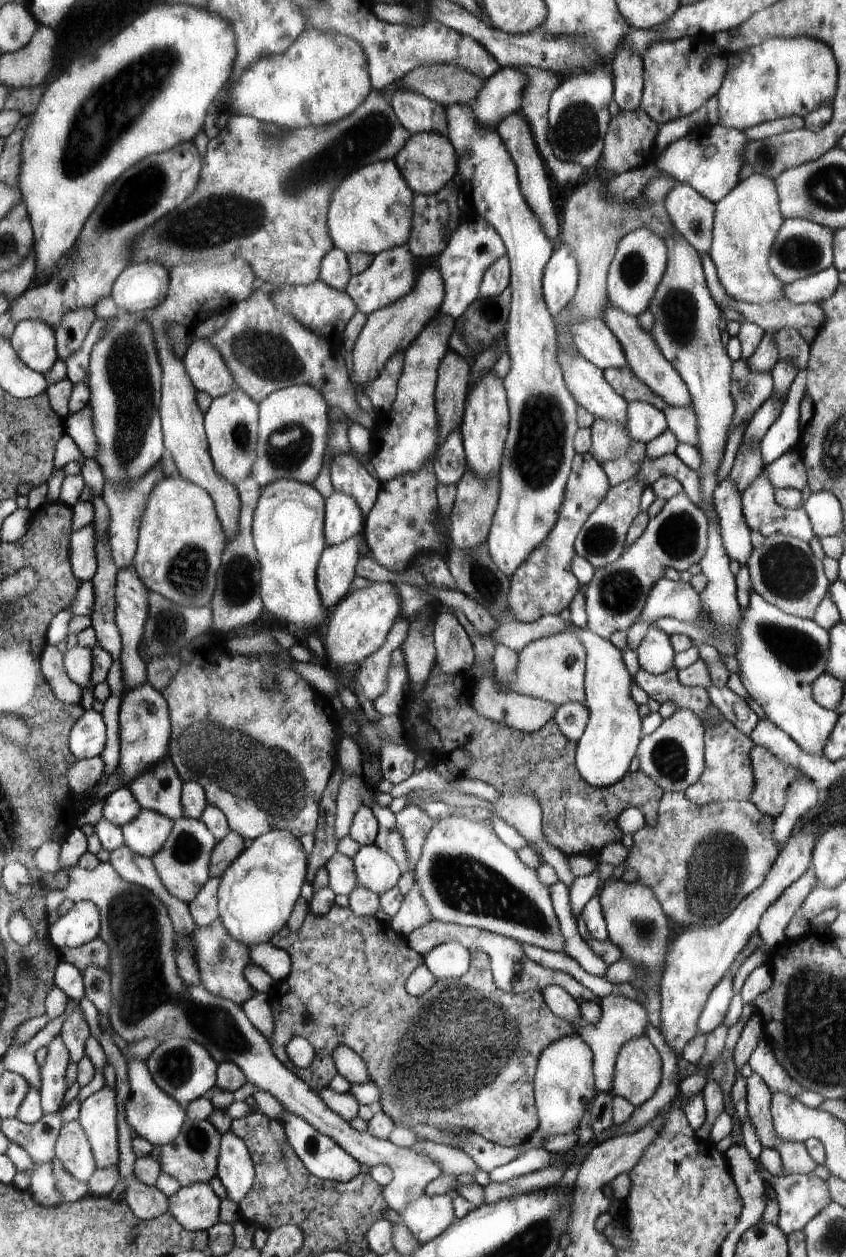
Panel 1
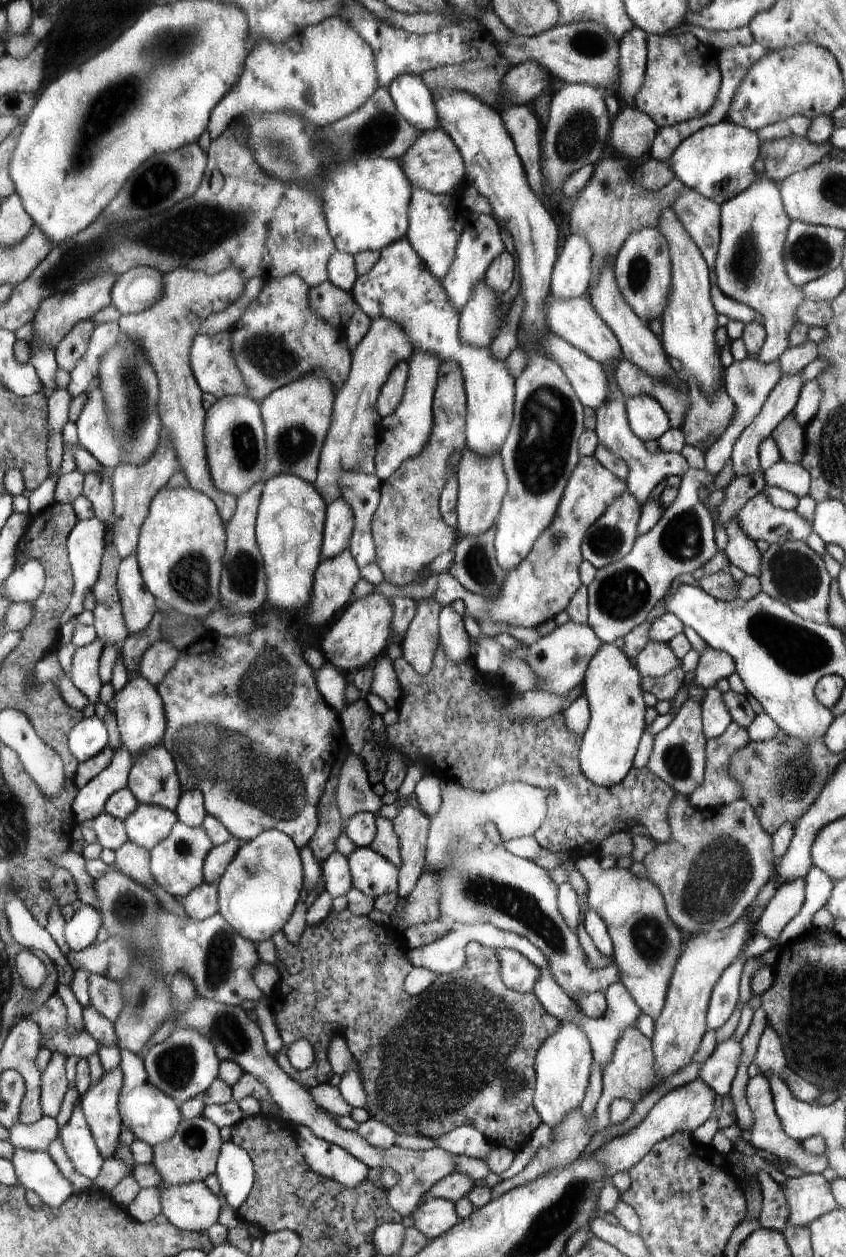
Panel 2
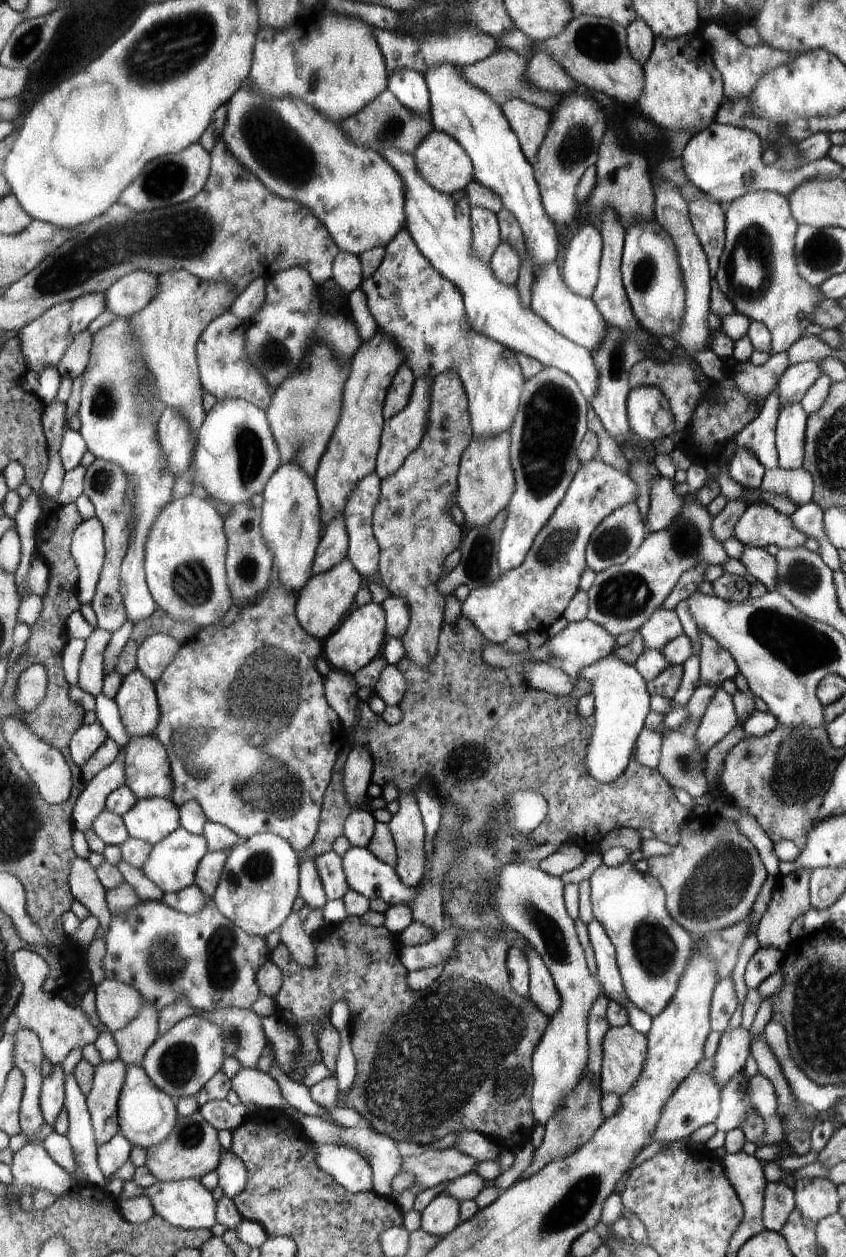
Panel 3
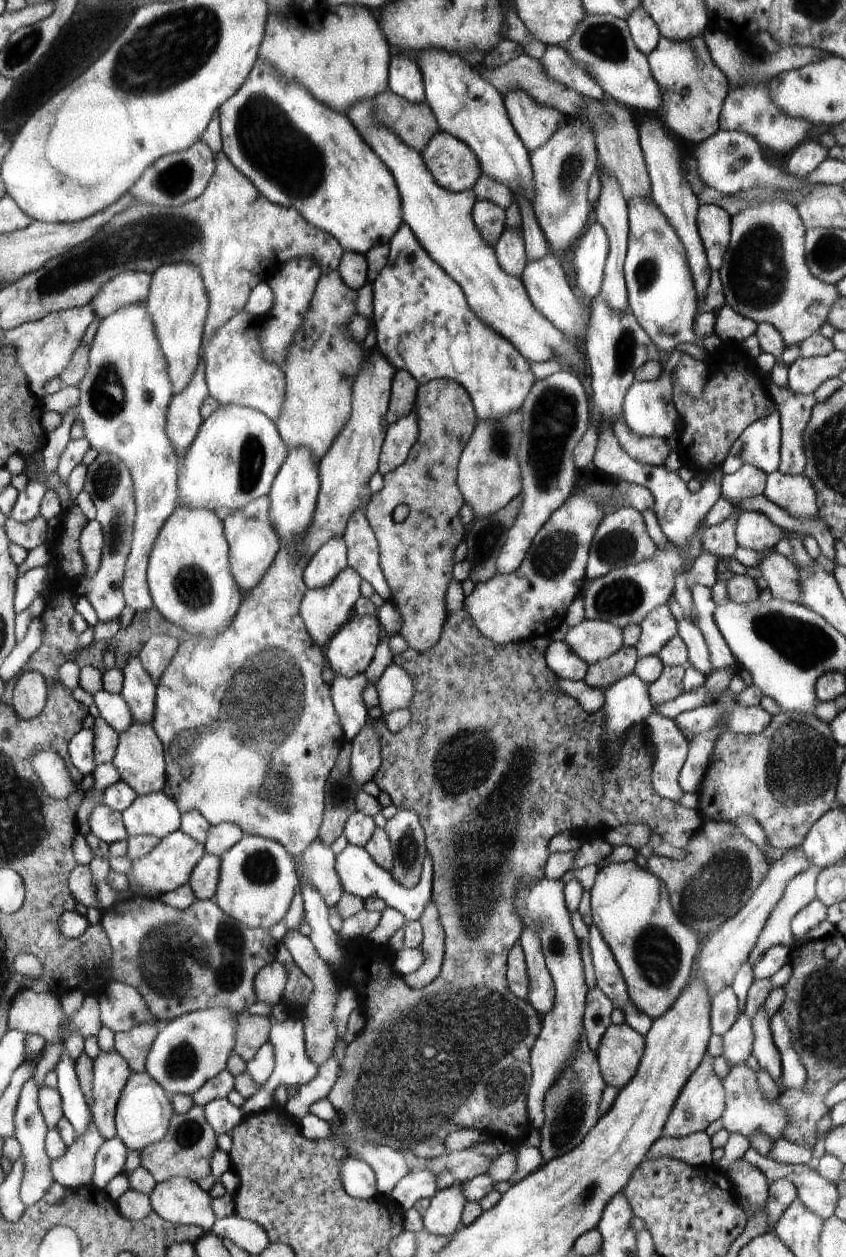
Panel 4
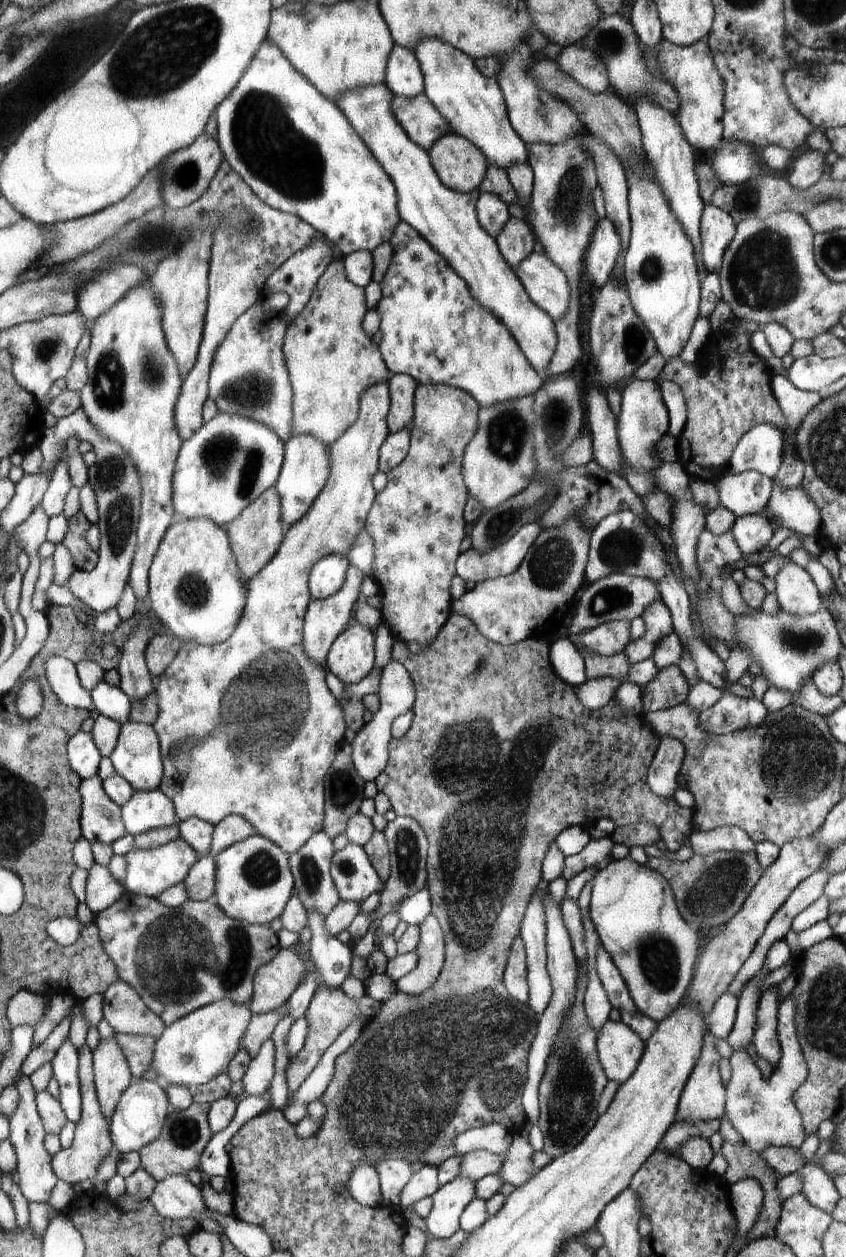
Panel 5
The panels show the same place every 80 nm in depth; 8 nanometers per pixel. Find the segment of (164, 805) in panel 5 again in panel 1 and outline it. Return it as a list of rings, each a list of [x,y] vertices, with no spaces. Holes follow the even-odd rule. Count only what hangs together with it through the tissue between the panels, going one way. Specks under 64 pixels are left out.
[[[140,809],[134,820],[121,829],[125,845],[134,852],[152,858],[172,834],[173,820],[150,809]]]

